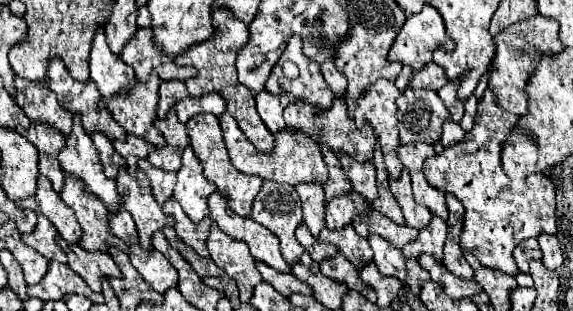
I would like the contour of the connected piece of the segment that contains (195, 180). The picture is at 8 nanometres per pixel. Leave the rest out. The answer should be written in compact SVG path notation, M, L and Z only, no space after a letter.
M191 147L183 151L183 167L177 171L177 183L173 197L181 203L183 211L191 221L199 223L209 215L207 199L215 191L215 185L203 177L203 165L199 165L197 155Z

